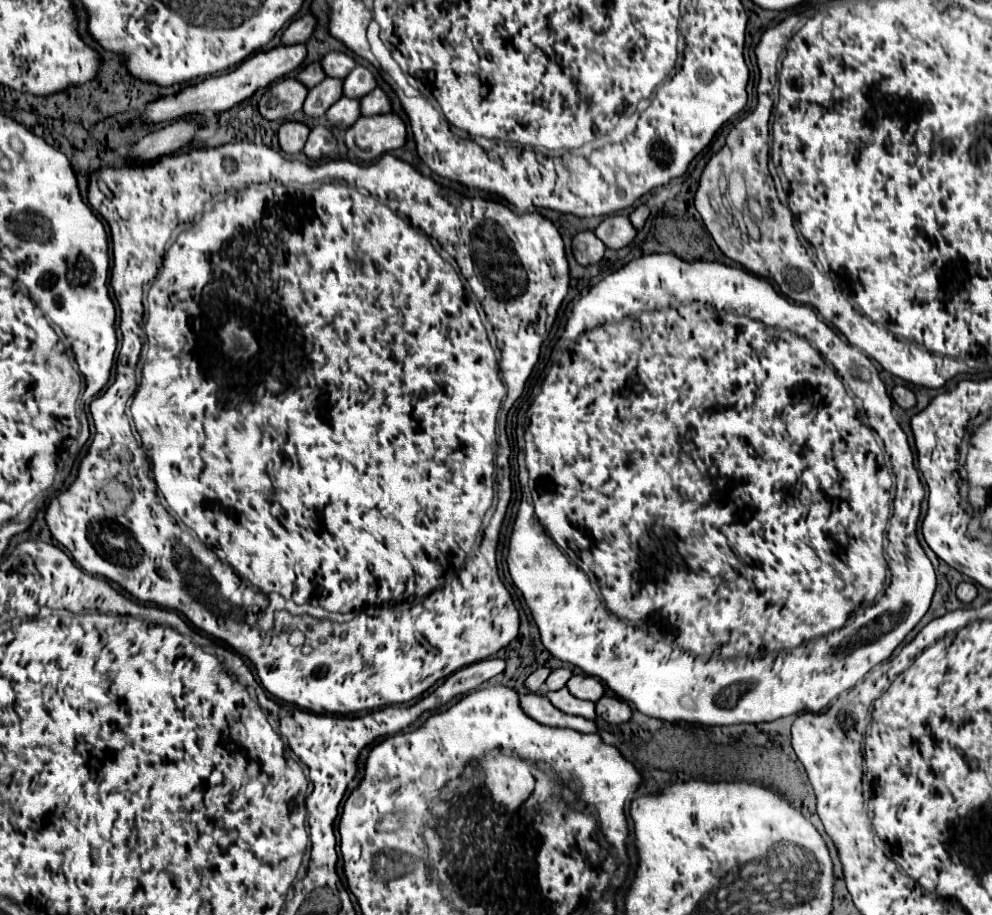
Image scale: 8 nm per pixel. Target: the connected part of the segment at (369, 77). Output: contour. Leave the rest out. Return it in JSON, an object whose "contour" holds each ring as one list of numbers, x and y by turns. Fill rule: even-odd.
{"contour":[[356,66,346,78,344,78,344,84,342,84,342,94,348,96,348,98,362,98,366,96,372,88,376,86,376,80,374,80,374,74,364,68,364,66]]}

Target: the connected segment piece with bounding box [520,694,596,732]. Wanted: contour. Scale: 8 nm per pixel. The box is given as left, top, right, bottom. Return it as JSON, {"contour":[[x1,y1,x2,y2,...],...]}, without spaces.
{"contour":[[524,694,520,696,520,708,526,716,536,720,542,726,556,726,556,728,572,728,576,732,596,732,596,724,592,720,586,720,582,716,570,716,560,712,550,704,550,700,544,700,542,694]]}

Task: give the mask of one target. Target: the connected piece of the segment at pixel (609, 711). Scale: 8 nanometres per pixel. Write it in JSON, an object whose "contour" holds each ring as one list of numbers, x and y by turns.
{"contour":[[602,696,596,702,596,714,610,724,620,724,630,720,630,706,614,696]]}

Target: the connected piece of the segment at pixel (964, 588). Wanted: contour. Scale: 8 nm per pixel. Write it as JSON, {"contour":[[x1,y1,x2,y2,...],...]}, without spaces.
{"contour":[[960,582,960,584,956,586,956,596,958,596,964,604,968,604,968,602,972,602,972,600,976,598,976,586,974,586,972,582]]}

